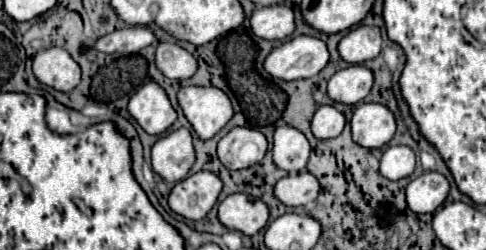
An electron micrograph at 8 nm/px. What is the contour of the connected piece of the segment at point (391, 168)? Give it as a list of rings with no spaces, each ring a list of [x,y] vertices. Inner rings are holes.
[[[400,144],[390,146],[384,150],[384,156],[380,160],[380,174],[388,180],[402,180],[410,176],[416,168],[416,154],[412,148]]]

